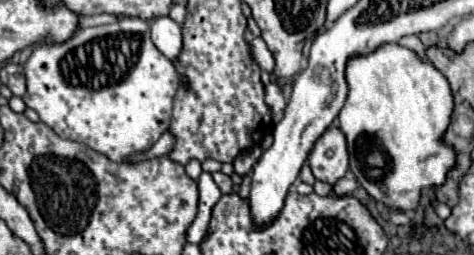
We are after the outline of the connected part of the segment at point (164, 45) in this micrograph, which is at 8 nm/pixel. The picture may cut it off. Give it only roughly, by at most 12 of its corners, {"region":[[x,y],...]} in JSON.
{"region":[[170,17],[150,23],[152,43],[176,59],[182,49],[182,27]]}

